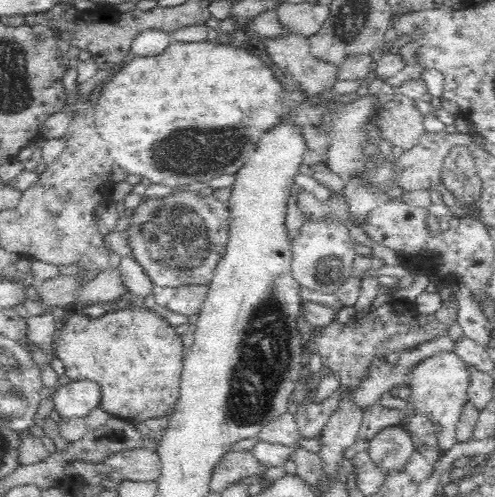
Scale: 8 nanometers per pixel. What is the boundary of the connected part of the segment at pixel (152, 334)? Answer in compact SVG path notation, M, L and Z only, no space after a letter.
M129 297L132 306L123 310L105 312L102 317L88 317L73 312L61 317L61 335L54 356L64 362L66 374L74 379L94 379L102 387L100 408L111 416L145 419L170 413L179 393L183 358L183 342L168 318L147 308L146 302Z

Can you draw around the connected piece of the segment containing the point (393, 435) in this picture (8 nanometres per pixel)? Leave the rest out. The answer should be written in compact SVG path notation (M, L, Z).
M403 425L385 428L368 441L369 461L372 461L386 474L403 469L415 452L411 435Z

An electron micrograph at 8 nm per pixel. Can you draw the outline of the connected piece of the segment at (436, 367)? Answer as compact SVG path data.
M440 352L426 358L412 370L410 402L414 410L427 416L438 438L438 450L445 452L457 443L456 431L466 403L470 401L470 365L456 352Z

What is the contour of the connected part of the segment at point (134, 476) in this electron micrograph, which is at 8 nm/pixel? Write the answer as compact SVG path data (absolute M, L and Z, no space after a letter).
M146 447L118 452L106 463L120 469L125 479L137 481L157 480L161 475L161 460L156 450Z

